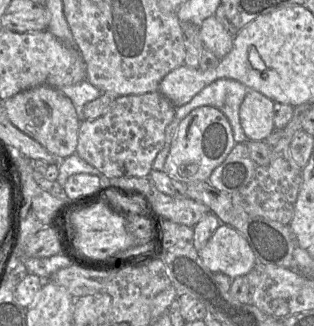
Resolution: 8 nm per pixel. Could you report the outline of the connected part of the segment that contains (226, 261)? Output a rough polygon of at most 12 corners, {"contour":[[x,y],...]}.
{"contour":[[221,223],[199,254],[232,279],[257,264],[246,238]]}

